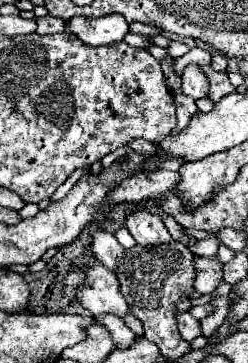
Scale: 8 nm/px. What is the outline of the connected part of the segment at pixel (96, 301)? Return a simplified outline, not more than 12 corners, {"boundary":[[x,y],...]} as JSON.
{"boundary":[[87,262],[77,300],[93,314],[129,316],[119,280]]}

